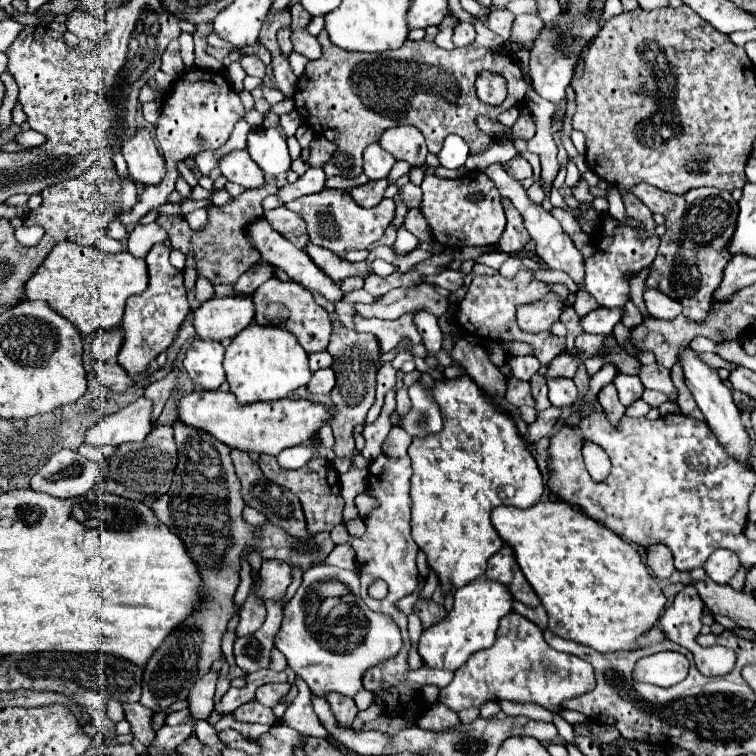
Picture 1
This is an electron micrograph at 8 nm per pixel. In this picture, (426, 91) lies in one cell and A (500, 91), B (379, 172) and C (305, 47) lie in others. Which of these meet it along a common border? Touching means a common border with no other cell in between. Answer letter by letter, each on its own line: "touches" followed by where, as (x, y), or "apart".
A: touches (501, 76)
B: touches (362, 154)
C: touches (321, 50)

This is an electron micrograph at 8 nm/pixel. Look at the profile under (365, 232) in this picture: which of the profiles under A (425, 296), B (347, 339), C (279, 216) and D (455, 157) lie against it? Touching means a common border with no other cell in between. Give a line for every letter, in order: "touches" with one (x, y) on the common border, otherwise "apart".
A: apart
B: apart
C: touches (302, 217)
D: apart

